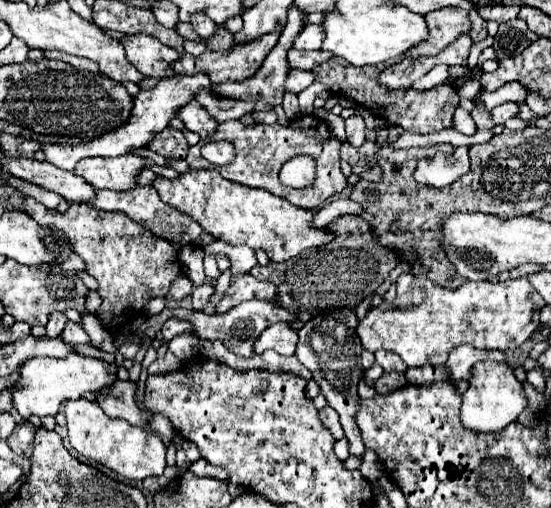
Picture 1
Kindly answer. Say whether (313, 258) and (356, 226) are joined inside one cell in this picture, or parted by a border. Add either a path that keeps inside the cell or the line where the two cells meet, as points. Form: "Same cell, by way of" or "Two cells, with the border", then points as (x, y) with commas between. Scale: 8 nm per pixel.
Same cell, by way of (357, 233)

